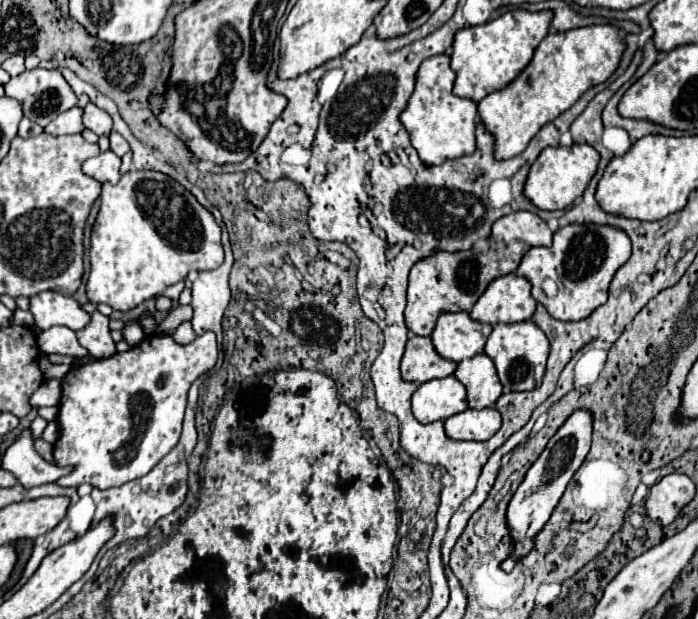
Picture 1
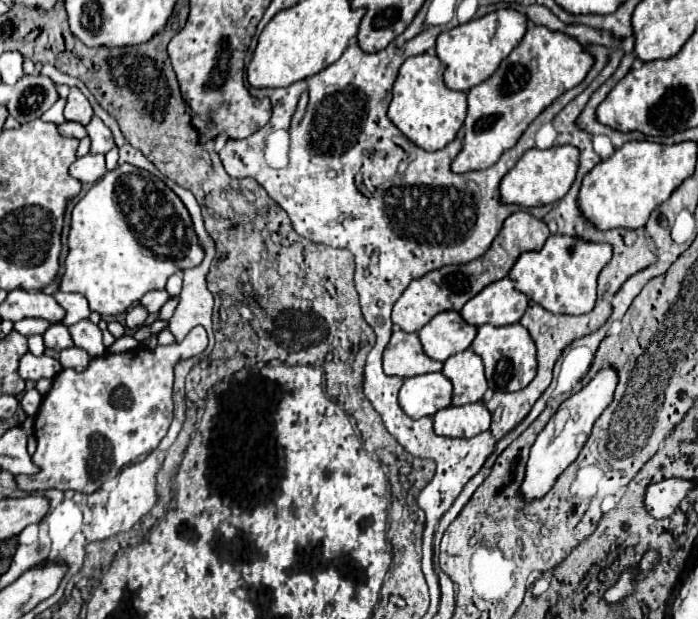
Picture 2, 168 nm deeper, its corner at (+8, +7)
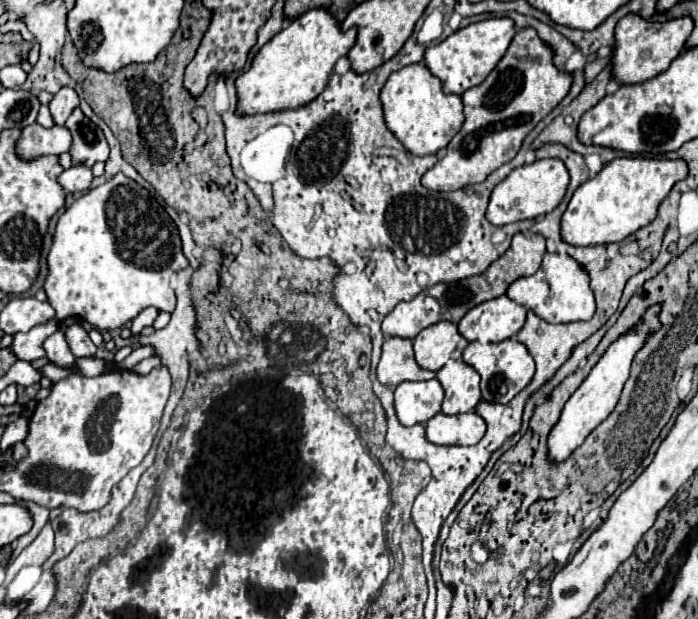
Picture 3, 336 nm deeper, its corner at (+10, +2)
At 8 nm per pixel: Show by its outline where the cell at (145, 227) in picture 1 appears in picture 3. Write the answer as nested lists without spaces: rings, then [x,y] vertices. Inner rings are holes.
[[[115,174],[67,206],[59,216],[47,254],[49,274],[43,282],[55,316],[27,334],[15,334],[9,350],[17,360],[25,362],[43,358],[45,338],[55,334],[59,324],[71,316],[87,320],[97,330],[113,330],[125,326],[149,306],[173,312],[171,276],[187,264],[177,226],[165,208],[135,180]]]

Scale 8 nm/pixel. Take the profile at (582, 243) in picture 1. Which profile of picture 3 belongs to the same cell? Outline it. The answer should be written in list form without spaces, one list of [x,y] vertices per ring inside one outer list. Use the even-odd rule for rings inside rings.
[[[545,254],[541,268],[533,276],[513,282],[507,290],[507,296],[551,324],[591,320],[591,316],[595,314],[595,298],[589,288],[589,276],[569,256]]]

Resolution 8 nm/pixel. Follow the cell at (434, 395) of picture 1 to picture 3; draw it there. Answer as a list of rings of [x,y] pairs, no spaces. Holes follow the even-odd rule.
[[[433,378],[427,382],[401,382],[395,388],[395,412],[403,426],[425,424],[441,410],[443,388]]]

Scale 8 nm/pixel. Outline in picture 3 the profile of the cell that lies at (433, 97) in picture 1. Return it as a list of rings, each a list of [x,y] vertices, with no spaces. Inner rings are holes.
[[[419,62],[405,66],[389,76],[381,88],[381,104],[385,110],[385,124],[397,136],[397,140],[413,156],[435,154],[445,148],[463,124],[463,102],[461,96],[443,94],[441,80]]]

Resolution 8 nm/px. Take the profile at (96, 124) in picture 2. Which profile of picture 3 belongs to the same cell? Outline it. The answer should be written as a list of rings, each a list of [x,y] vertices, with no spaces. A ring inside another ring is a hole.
[[[75,108],[65,122],[71,132],[73,142],[69,148],[73,166],[93,166],[95,162],[105,162],[109,158],[109,146],[99,126],[95,126],[81,108]]]

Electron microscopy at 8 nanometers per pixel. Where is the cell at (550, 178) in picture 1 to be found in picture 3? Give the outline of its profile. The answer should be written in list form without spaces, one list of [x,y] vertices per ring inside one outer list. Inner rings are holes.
[[[545,158],[545,160],[537,160],[529,166],[521,166],[521,168],[513,170],[503,182],[499,182],[493,188],[485,218],[495,226],[505,226],[511,222],[533,220],[541,214],[549,214],[563,200],[567,186],[569,186],[569,172],[565,170],[563,162]]]

